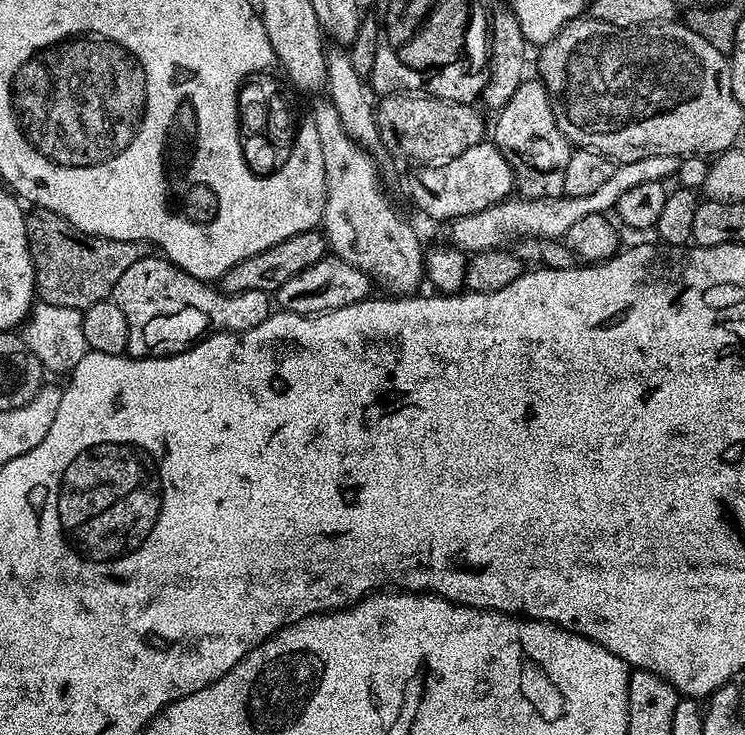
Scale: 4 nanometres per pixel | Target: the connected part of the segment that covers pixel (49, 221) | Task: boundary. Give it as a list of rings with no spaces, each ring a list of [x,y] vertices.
[[[33,207],[31,211],[24,217],[26,242],[36,271],[36,291],[45,304],[81,310],[94,306],[94,302],[102,302],[115,293],[118,278],[122,278],[134,262],[150,255],[145,241],[92,236],[78,231],[66,218],[50,210]]]

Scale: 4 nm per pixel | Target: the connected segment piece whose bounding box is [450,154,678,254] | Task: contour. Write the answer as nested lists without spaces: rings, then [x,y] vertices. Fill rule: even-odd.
[[[654,154],[650,158],[638,158],[638,162],[617,163],[614,174],[594,194],[586,194],[582,198],[573,196],[556,196],[555,198],[538,198],[537,200],[525,200],[523,198],[509,198],[498,204],[492,204],[486,210],[478,214],[460,216],[451,221],[451,243],[465,254],[473,252],[485,252],[491,248],[499,248],[504,244],[504,236],[516,236],[515,238],[536,237],[538,239],[562,238],[574,222],[586,218],[586,214],[608,214],[613,211],[622,198],[622,194],[633,188],[642,186],[642,182],[664,182],[667,176],[677,175],[677,157]]]

